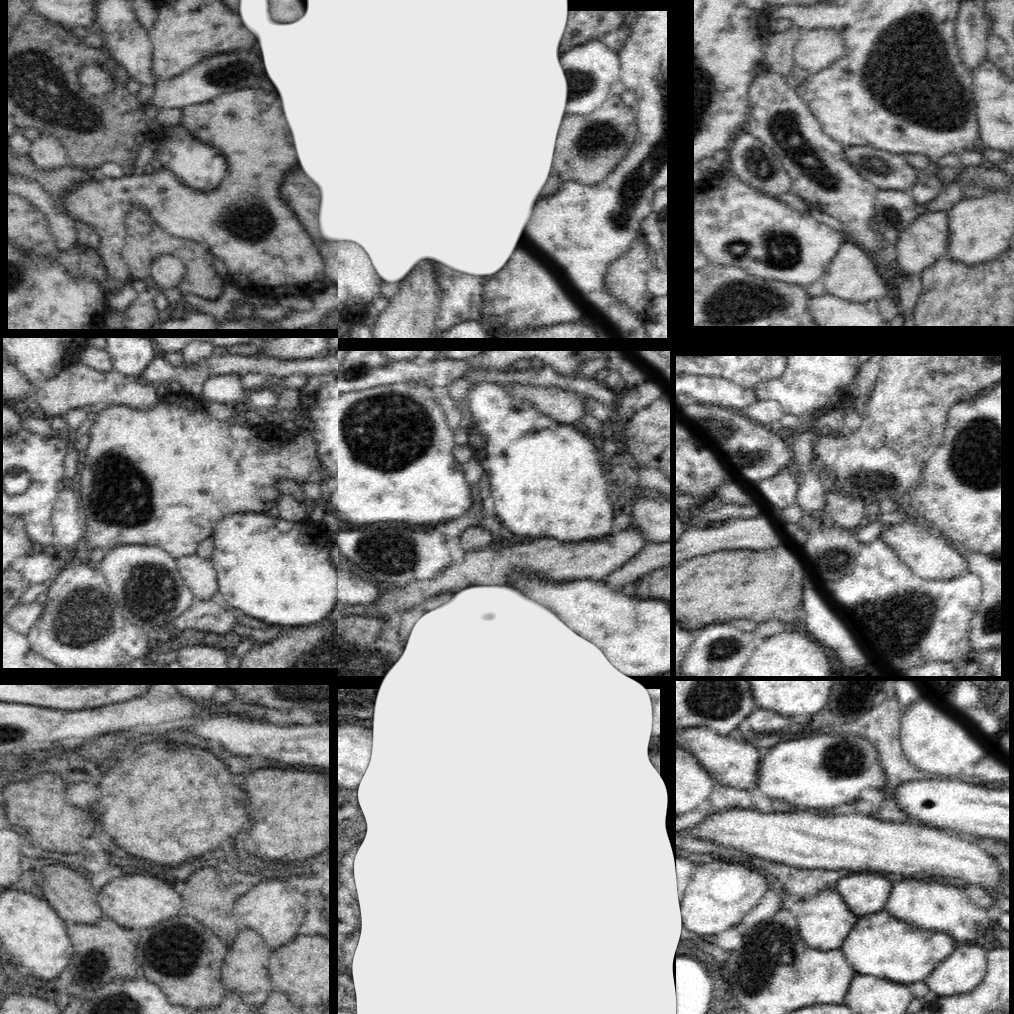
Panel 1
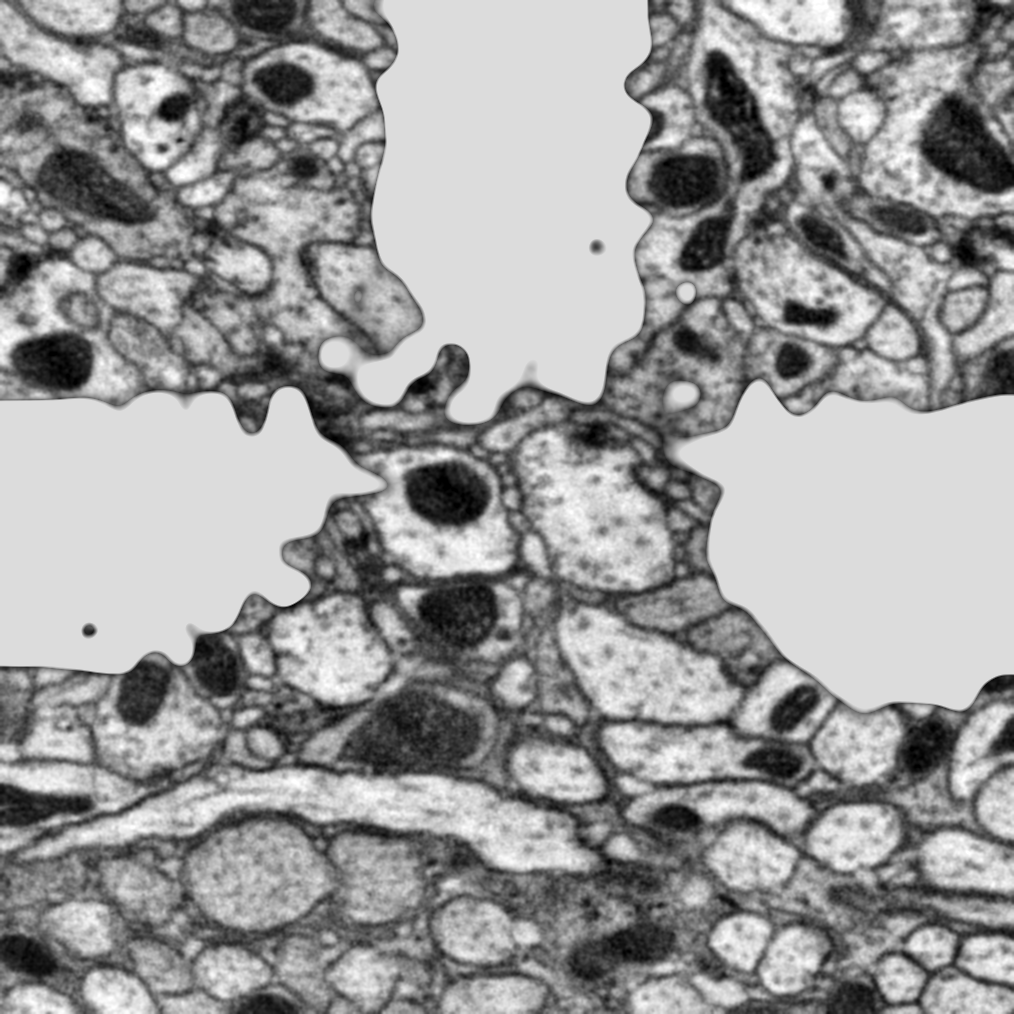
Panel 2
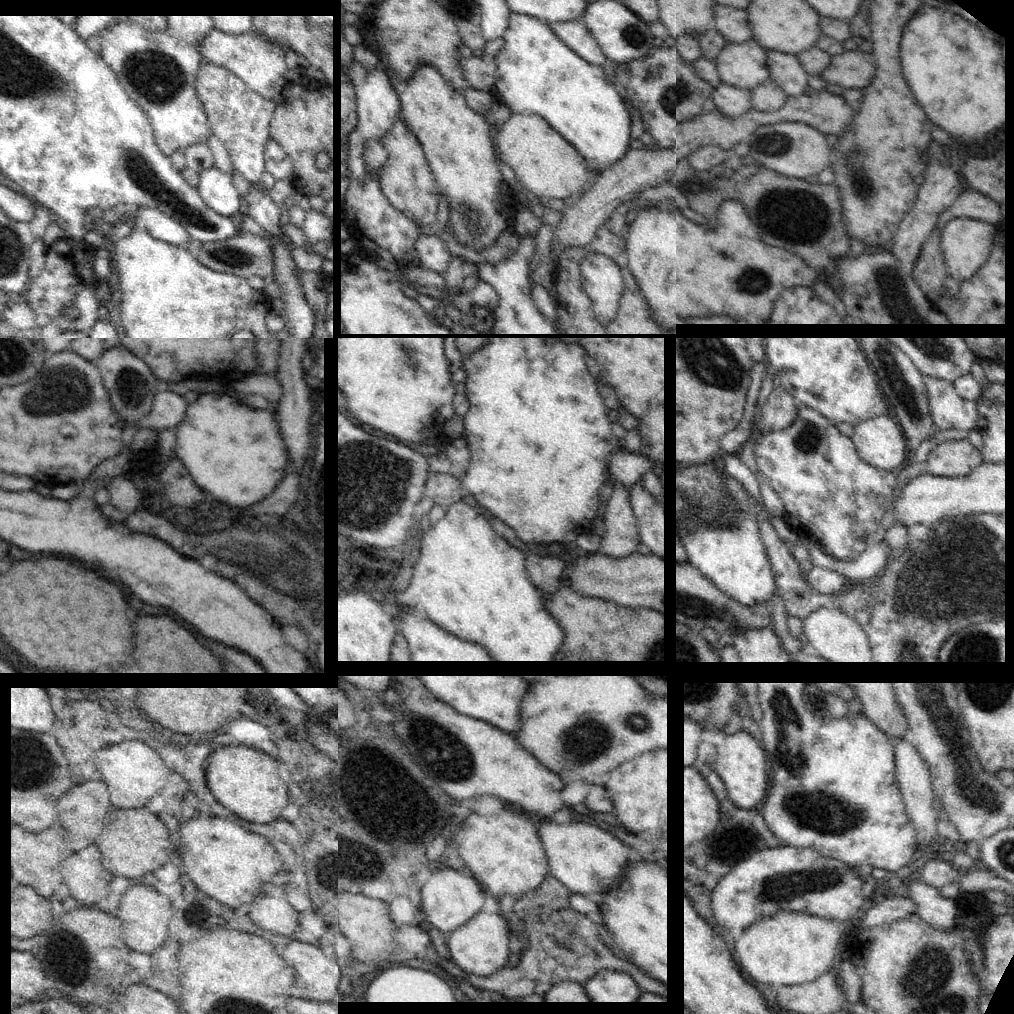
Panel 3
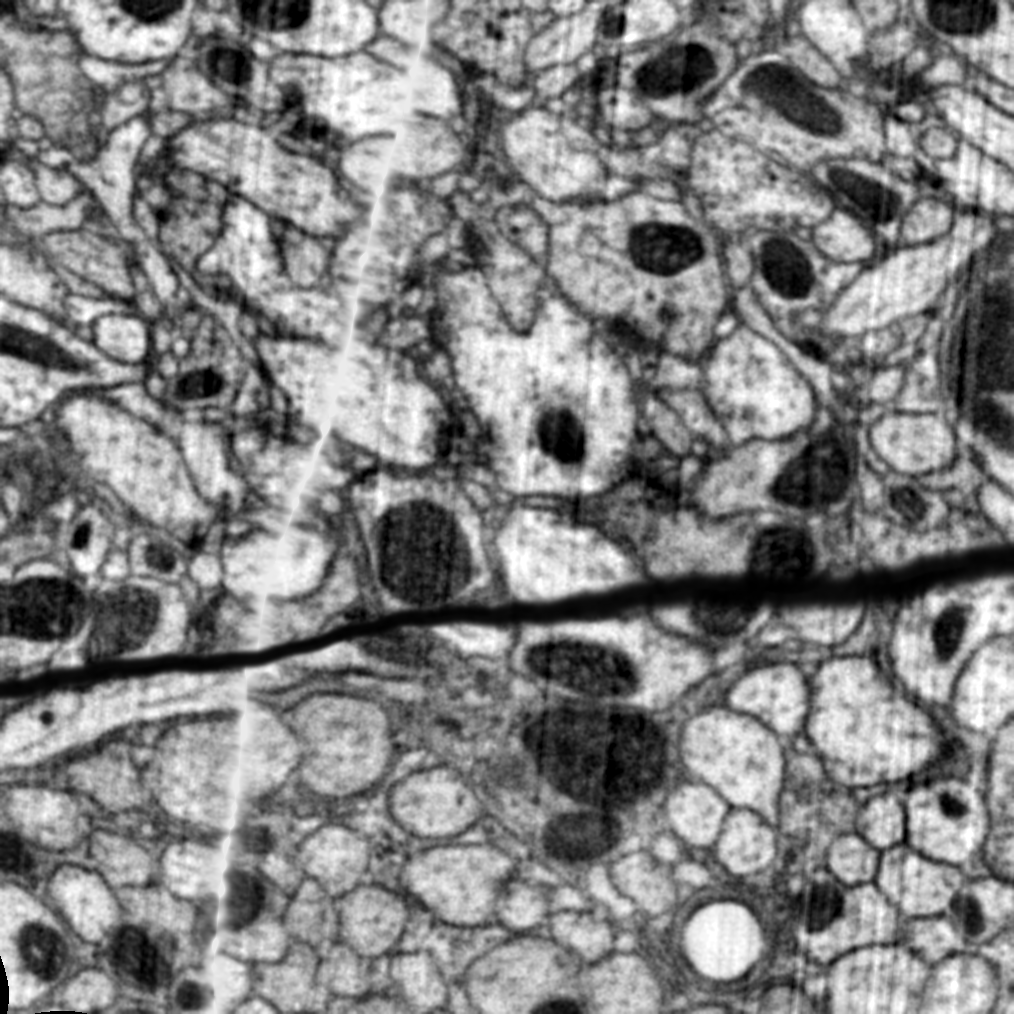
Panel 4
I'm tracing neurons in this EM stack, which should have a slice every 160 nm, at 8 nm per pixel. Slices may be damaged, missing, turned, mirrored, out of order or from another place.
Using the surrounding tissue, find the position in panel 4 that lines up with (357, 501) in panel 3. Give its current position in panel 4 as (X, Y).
(433, 552)

